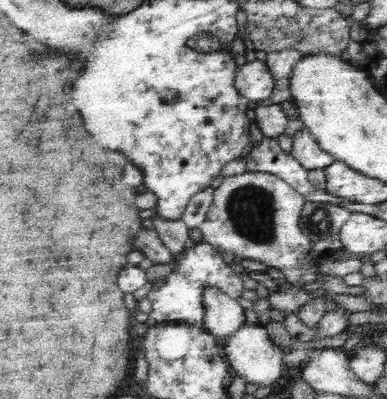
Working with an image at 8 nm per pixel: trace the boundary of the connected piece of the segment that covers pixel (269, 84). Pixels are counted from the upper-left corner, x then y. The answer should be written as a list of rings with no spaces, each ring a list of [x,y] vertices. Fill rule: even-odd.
[[[255,59],[240,65],[236,74],[236,87],[243,98],[256,104],[267,103],[276,88],[276,79],[265,61]]]

